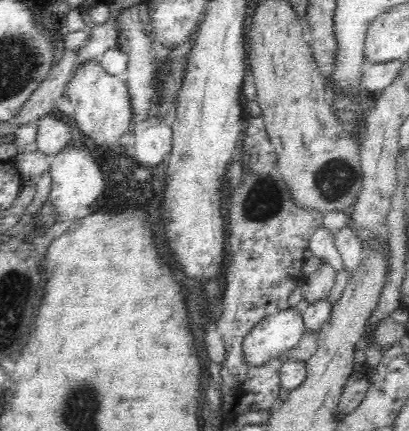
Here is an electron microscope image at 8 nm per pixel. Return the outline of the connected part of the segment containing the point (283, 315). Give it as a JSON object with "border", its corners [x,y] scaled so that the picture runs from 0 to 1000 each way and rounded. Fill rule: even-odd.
{"border":[[[714,712],[645,735],[597,782],[601,842],[645,845],[719,805],[746,768],[741,729]]]}

